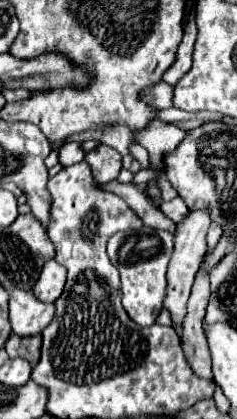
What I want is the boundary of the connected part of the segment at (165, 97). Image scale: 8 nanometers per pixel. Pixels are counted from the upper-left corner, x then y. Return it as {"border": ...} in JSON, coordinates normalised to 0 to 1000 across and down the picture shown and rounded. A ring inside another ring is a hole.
{"border":[[[671,193],[654,203],[629,203],[595,217],[595,236],[620,251],[646,251],[654,260],[713,260],[730,251],[730,208],[696,193]]]}

